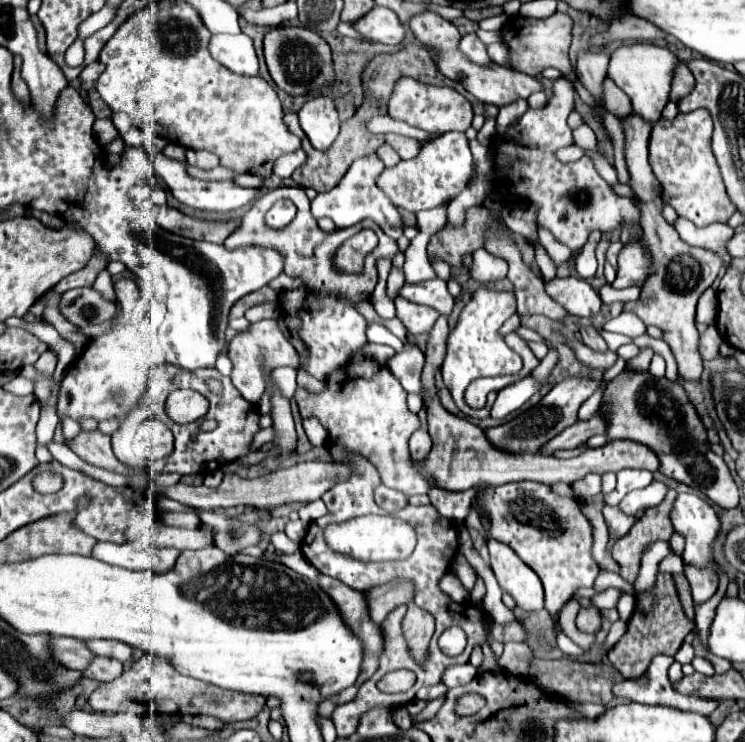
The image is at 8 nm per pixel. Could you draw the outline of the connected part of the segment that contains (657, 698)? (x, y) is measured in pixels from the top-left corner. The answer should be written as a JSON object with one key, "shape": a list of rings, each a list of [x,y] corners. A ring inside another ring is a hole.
{"shape":[[[656,655],[648,667],[648,683],[638,685],[636,681],[624,681],[614,687],[614,695],[626,697],[636,703],[646,705],[662,705],[672,707],[678,711],[694,711],[700,715],[708,715],[718,707],[718,701],[708,701],[700,697],[686,697],[672,689],[668,679],[668,667],[672,665],[674,657]]]}

